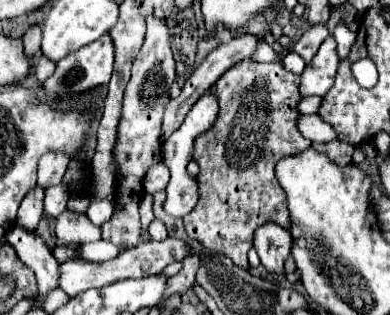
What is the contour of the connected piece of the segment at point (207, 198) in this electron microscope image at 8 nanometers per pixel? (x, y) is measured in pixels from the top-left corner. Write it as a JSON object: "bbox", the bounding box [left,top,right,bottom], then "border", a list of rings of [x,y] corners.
{"bbox":[184,59,354,269],"border":[[[244,59],[242,63],[228,69],[218,79],[218,83],[212,87],[212,91],[218,95],[220,113],[218,113],[218,119],[212,125],[212,129],[208,129],[206,133],[202,133],[196,139],[194,161],[200,165],[200,173],[196,177],[200,201],[198,201],[196,209],[184,217],[186,233],[190,239],[200,241],[206,249],[228,255],[242,269],[248,269],[246,253],[252,247],[252,235],[260,225],[272,221],[286,229],[290,227],[290,217],[286,211],[286,193],[282,191],[282,187],[278,187],[278,181],[274,177],[274,165],[278,159],[312,147],[320,153],[326,153],[336,165],[344,167],[344,165],[352,163],[352,153],[354,153],[352,145],[340,143],[340,141],[314,143],[300,135],[300,131],[296,127],[296,121],[300,117],[300,113],[296,111],[296,105],[302,99],[298,85],[300,85],[300,75],[284,71],[280,63],[254,63],[254,61]]]}

